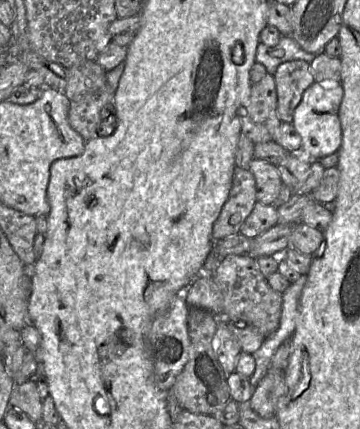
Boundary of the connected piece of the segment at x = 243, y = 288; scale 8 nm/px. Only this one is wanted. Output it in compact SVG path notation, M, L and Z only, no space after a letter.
M243 254L226 256L213 272L213 278L224 298L223 319L220 320L254 326L266 338L277 330L283 296L270 287L259 269L257 259Z

